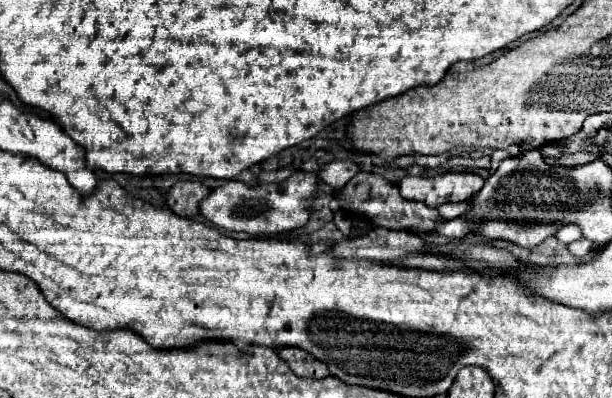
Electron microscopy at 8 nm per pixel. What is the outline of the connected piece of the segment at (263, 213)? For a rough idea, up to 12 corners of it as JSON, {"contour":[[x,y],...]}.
{"contour":[[316,176],[228,180],[200,212],[230,232],[270,236],[310,218]]}

